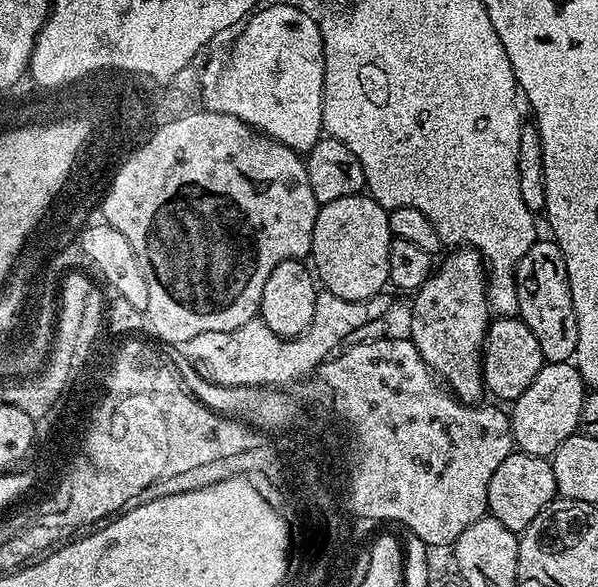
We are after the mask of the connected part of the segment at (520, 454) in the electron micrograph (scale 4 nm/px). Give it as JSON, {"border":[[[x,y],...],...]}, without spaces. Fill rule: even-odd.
{"border":[[[516,449],[502,461],[502,465],[498,465],[494,477],[490,477],[487,514],[506,525],[506,529],[519,533],[526,530],[530,521],[534,521],[534,517],[538,517],[538,513],[542,513],[557,495],[551,462],[545,456]]]}

